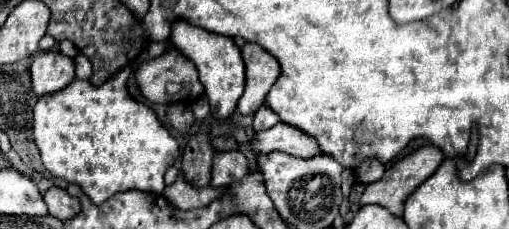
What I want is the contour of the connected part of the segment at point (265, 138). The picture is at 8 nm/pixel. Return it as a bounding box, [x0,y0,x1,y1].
[251,122,323,158]

